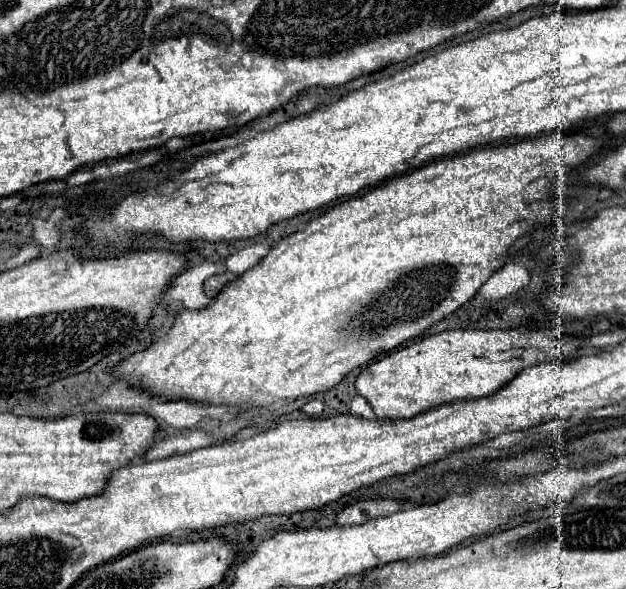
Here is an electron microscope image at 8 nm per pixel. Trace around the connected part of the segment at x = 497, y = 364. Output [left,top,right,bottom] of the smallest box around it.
[355,330,577,418]

